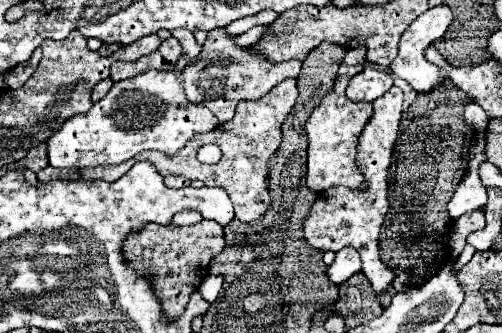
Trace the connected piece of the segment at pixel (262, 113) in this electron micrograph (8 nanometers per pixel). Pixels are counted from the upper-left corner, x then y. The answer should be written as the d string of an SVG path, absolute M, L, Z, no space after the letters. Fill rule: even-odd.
M284 80L278 86L274 86L266 96L260 100L240 100L236 106L236 116L230 122L224 122L216 126L208 134L194 136L192 140L186 142L186 146L176 154L176 156L164 156L160 152L140 152L128 162L114 164L114 166L98 166L98 168L84 168L80 170L80 176L84 180L106 180L114 182L120 176L124 176L136 162L148 160L152 162L162 176L174 174L174 176L184 176L188 180L202 180L206 186L218 186L224 188L234 204L234 218L248 224L258 220L268 208L270 208L270 192L268 192L268 160L274 156L282 142L282 132L280 126L284 118L290 114L294 102L296 102L298 90L296 90L296 80ZM204 144L216 144L222 148L222 158L216 164L202 164L196 158L196 152Z

